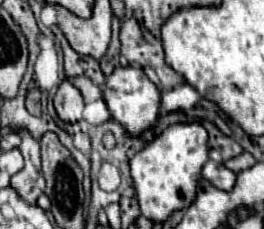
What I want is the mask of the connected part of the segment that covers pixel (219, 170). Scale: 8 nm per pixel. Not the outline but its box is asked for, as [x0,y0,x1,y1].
[202,160,236,190]

